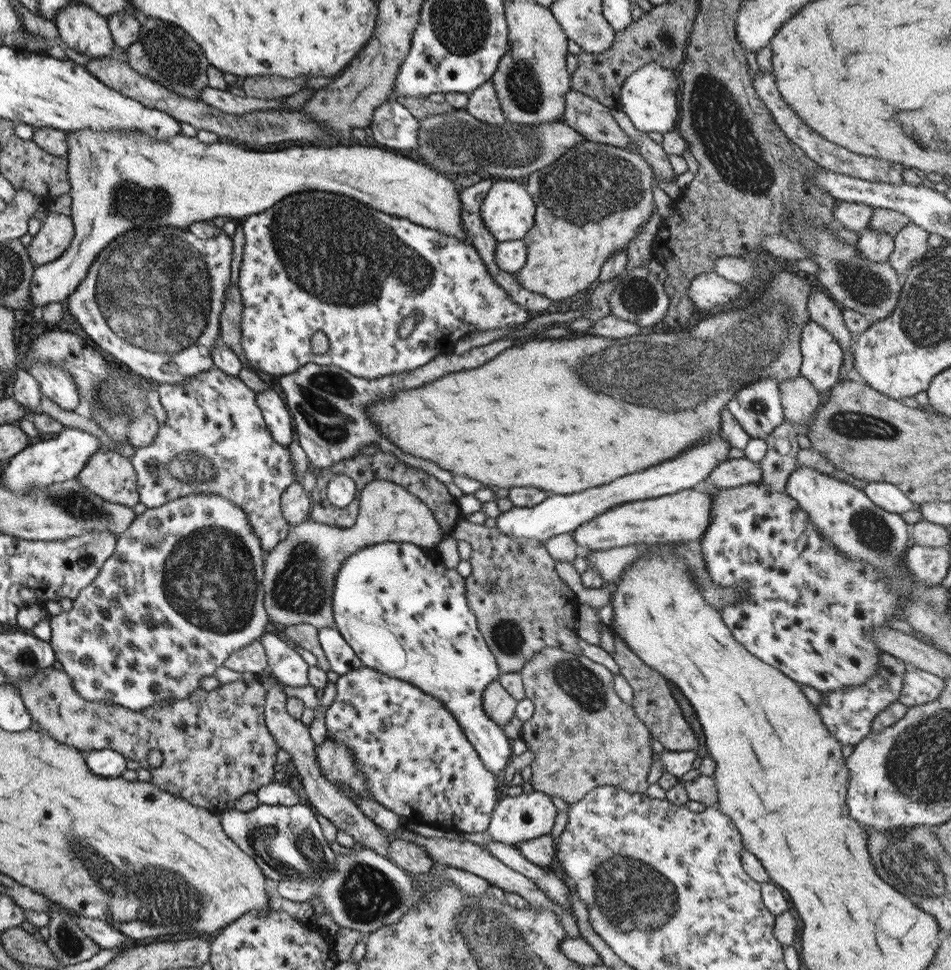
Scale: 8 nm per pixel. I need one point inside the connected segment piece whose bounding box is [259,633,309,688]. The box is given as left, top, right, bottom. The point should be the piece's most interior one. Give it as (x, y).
(285, 663)

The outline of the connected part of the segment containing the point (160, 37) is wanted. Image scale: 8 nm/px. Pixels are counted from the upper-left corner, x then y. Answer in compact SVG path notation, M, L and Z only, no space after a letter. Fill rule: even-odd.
M144 18L136 42L126 50L127 63L136 69L136 72L149 76L173 93L194 100L199 99L202 89L208 87L206 69L210 64L200 46L192 39L180 27L159 19Z

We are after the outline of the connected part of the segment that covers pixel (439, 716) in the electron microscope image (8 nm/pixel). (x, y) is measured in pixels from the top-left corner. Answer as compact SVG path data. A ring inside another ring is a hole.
M360 667L340 675L335 682L336 697L332 705L324 709L327 736L334 736L340 744L351 750L351 755L355 760L355 765L367 778L367 787L371 792L371 798L383 804L386 808L395 812L399 816L407 817L412 824L427 824L435 828L453 830L456 833L484 833L489 827L494 807L497 805L503 790L500 776L490 772L480 760L478 751L468 742L464 736L464 731L459 725L457 718L441 703L435 696L420 690L415 684L408 681L388 676L383 672L378 672L373 668Z

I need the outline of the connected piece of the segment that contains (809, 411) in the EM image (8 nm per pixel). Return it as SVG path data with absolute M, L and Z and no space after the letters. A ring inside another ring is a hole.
M802 374L780 380L779 391L785 422L799 427L812 424L811 416L818 410L821 397L814 385Z

